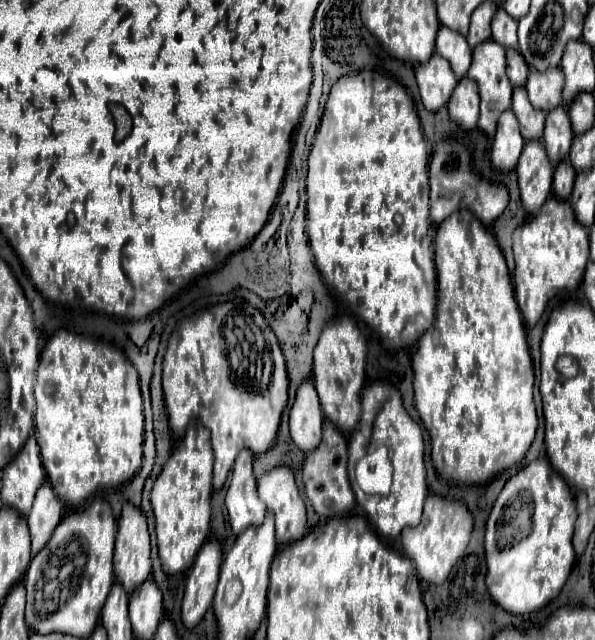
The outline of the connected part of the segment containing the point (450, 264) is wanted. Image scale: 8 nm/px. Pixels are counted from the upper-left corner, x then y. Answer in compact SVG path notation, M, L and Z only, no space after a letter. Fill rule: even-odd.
M458 210L436 230L434 264L438 282L438 304L432 328L416 342L412 356L414 402L422 424L430 432L432 462L446 480L462 484L484 484L500 470L520 462L528 452L538 420L534 410L534 368L526 340L526 326L516 304L514 286L496 236L470 212ZM466 226L472 228L472 244L466 240Z

